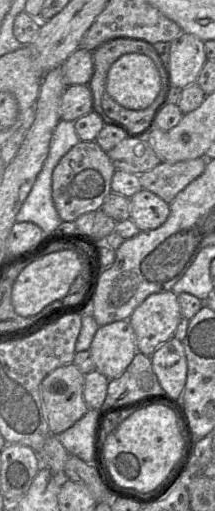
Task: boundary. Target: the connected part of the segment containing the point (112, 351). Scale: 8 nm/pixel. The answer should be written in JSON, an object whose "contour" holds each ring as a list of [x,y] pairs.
{"contour":[[[129,320],[99,326],[89,348],[95,369],[109,380],[120,377],[137,353]]]}

